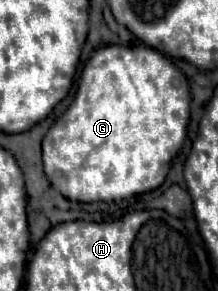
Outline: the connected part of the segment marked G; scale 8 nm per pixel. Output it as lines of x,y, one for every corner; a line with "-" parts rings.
105,46
99,48
91,60
87,62
87,66
83,68
81,74
81,82
77,88
77,94
71,102
71,106
67,108
67,112
49,128
49,132
43,138
43,168
45,168
45,176
49,178
51,186
61,192
65,198
73,200
73,202
117,202
117,200
125,200
131,198
135,194
143,194
149,190
155,190
163,184
173,158
177,156
177,152
183,146
185,134
187,134
187,122
189,122
189,84
185,80
185,76
173,66
173,62
169,58
165,58
161,52
149,48
149,46

